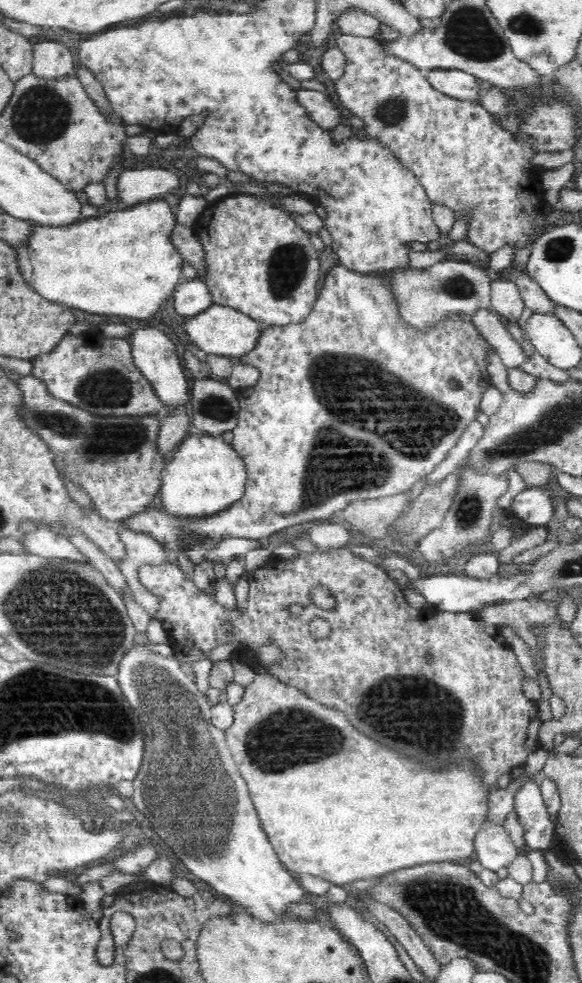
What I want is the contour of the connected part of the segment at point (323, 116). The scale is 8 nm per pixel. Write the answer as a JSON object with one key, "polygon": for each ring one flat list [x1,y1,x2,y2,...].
{"polygon":[[298,90,298,104,307,110,310,120,323,129,330,131,332,126,340,124,340,110,318,90]]}

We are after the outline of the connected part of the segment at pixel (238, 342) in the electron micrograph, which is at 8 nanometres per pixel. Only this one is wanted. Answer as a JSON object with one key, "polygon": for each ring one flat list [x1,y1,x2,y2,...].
{"polygon":[[212,304,202,314,194,315,193,319,183,319,181,328,184,328,184,334,200,350,204,350,207,355,216,354,219,356,230,357,234,360,248,354,257,346,265,327,258,321,253,320,251,316,244,315,238,310]]}

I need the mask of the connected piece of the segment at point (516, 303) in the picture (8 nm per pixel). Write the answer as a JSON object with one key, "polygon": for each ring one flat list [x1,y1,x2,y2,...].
{"polygon":[[494,276,491,284,490,310,501,316,506,323,514,323,521,318,524,307,518,285,512,279]]}

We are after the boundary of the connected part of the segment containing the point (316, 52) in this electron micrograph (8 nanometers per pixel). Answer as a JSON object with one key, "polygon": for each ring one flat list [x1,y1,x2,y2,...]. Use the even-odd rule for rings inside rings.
{"polygon":[[340,28,337,29,326,39,326,42,324,42,321,47,311,46,310,36,302,36,302,40,298,40,298,48,295,48,300,53,304,63,312,66,315,74,314,78,324,84,327,92,330,92,330,96,334,96,334,100,338,100,338,95,336,94,334,81,328,78,328,76,324,74,324,70,322,70,322,56,327,48,337,46,336,40,341,34]]}

